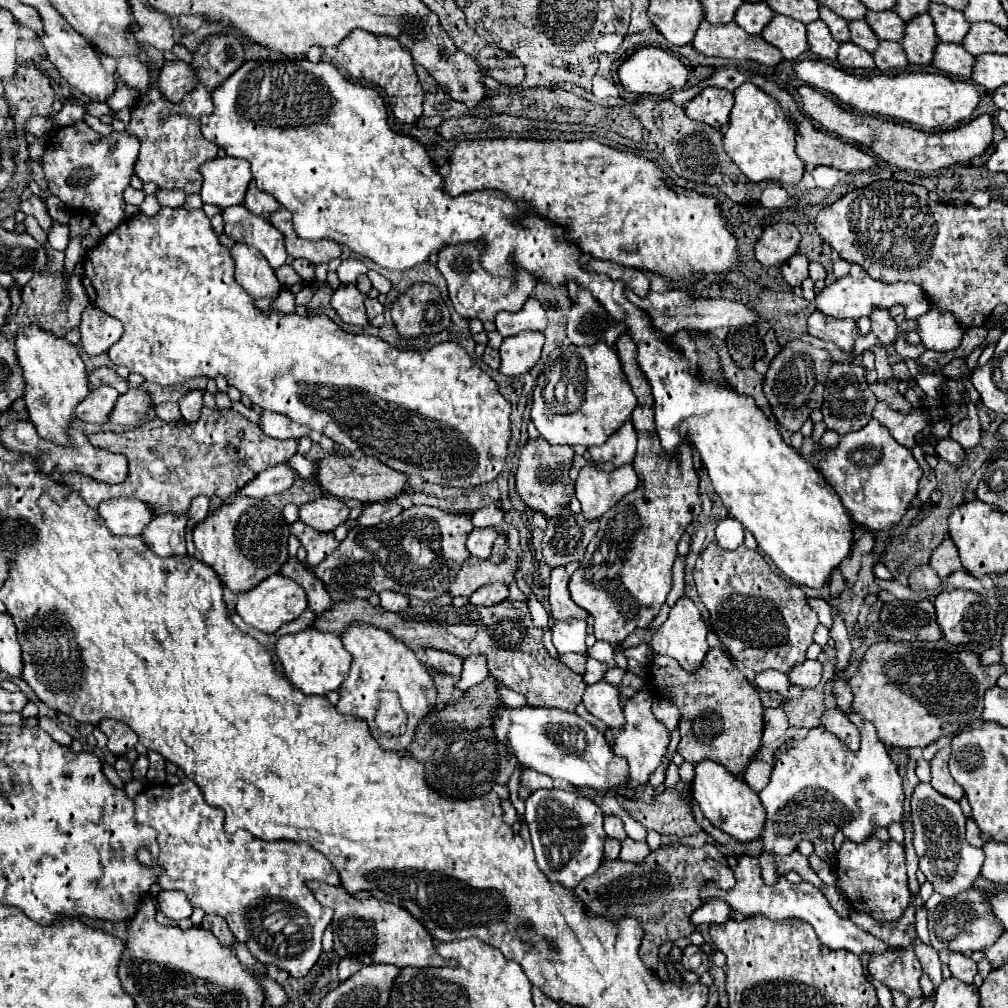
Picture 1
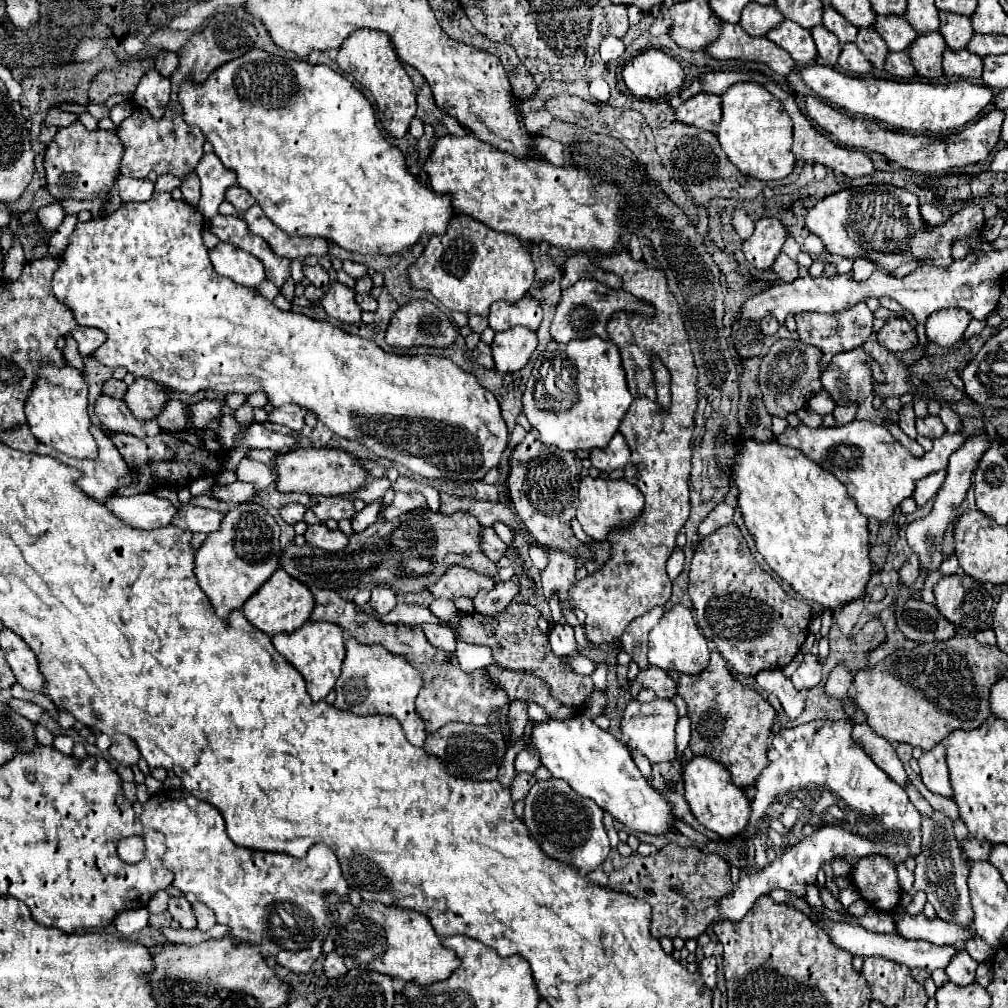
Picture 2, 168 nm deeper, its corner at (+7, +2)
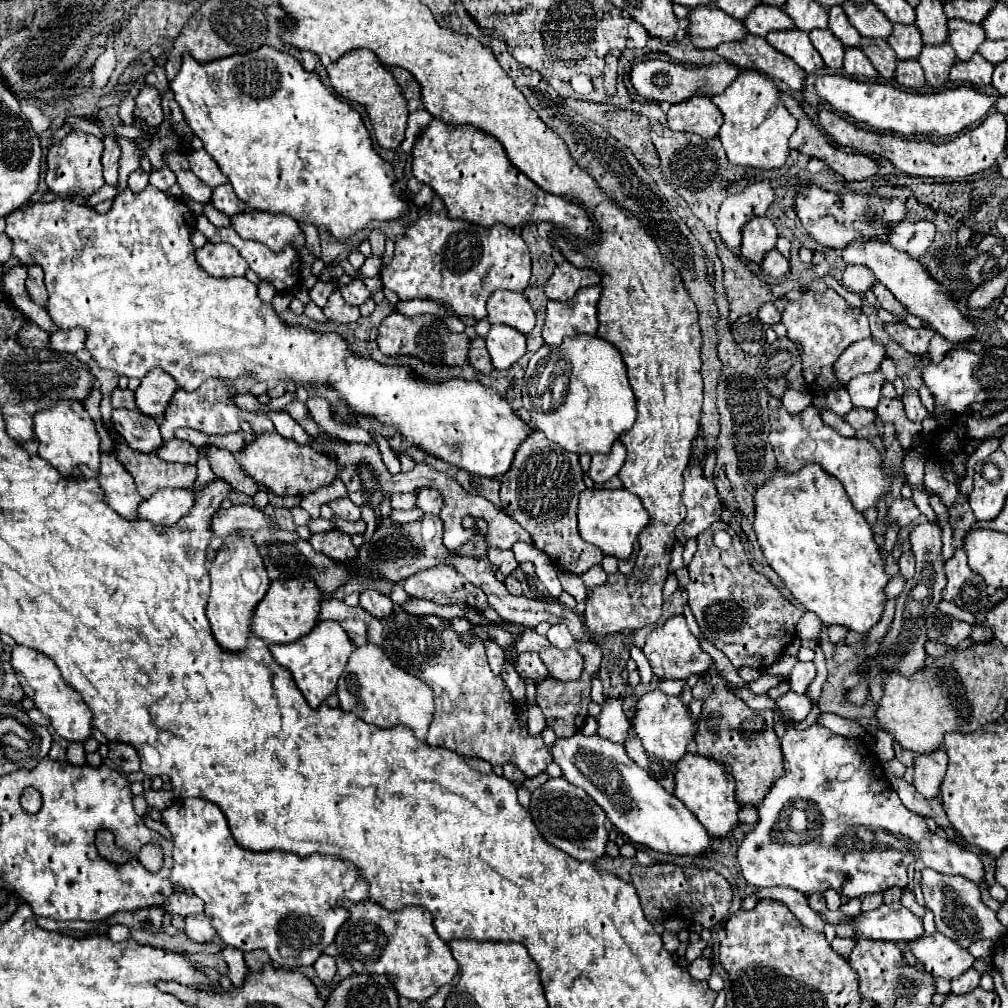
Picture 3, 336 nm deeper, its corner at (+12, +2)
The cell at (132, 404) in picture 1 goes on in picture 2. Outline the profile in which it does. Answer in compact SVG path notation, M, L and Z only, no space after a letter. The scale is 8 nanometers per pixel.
M137 378L129 386L129 390L125 394L125 402L137 418L151 420L163 412L165 404L169 402L169 396L167 396L167 388L163 384L149 380L149 378Z

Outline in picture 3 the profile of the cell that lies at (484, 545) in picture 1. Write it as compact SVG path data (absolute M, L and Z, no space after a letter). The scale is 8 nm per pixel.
M494 546L488 548L488 560L490 560L494 566L498 566L498 570L500 570L502 574L506 574L506 576L518 566L512 550L502 550L502 548L494 548Z

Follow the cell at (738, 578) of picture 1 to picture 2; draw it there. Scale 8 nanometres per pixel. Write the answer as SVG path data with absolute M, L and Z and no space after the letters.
M737 524L721 526L699 542L689 568L689 588L695 618L703 636L715 642L719 654L731 664L735 672L743 676L755 676L761 670L785 668L795 658L809 634L809 622L813 614L811 604L785 594L779 582L757 564Z

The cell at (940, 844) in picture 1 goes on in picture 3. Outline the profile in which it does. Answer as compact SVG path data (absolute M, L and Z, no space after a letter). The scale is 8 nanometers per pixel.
M924 868L920 888L924 894L926 906L934 912L936 930L942 932L944 936L952 938L958 946L968 948L972 942L976 942L980 938L998 940L1006 934L1006 928L996 920L996 914L982 902L980 890L974 882L968 882L962 876L946 876L936 870Z

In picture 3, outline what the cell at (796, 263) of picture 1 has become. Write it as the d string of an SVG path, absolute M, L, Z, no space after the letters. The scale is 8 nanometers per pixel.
M774 248L774 250L770 250L770 252L764 256L762 270L764 270L766 274L770 274L772 278L782 280L782 278L786 278L786 274L790 272L790 266L788 266L788 260Z

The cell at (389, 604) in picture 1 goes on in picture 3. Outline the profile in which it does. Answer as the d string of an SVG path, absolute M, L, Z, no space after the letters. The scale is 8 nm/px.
M368 588L360 594L360 606L376 618L388 618L394 612L392 600L374 588Z

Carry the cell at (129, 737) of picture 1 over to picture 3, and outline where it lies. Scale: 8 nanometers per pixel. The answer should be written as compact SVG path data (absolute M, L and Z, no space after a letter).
M110 742L108 744L108 758L116 764L122 772L138 772L140 770L140 756L134 746L124 742Z

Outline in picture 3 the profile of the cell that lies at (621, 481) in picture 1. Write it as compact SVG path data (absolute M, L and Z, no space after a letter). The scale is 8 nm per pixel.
M586 488L580 494L578 532L586 542L598 546L604 554L612 554L616 558L628 558L638 532L648 524L648 520L650 520L650 516L644 510L640 498L636 498L636 494L632 494L624 488L618 488L618 490Z

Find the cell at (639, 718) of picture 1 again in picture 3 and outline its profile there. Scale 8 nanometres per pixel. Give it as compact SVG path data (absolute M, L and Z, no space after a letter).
M652 690L638 700L636 714L634 718L630 718L630 726L634 734L642 740L642 746L648 754L654 754L656 758L664 758L668 762L678 762L686 754L686 746L696 732L684 702L678 696L668 696L660 690Z

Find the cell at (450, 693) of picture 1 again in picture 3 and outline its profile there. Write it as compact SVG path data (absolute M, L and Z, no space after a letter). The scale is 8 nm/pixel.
M336 598L322 600L320 620L336 620L356 646L378 646L378 642L382 642L380 648L392 658L396 666L418 676L434 690L436 710L426 744L454 750L464 756L478 756L490 764L504 766L506 762L512 762L528 778L544 772L552 762L550 750L542 738L530 736L528 728L518 726L514 712L516 704L504 680L492 674L482 640L474 640L470 646L462 644L448 622L436 616L412 616L400 610L384 620L376 620L360 606L352 608Z

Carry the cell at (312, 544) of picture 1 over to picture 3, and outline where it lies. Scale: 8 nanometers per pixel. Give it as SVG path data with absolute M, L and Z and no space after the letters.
M330 530L330 532L320 532L320 534L312 534L310 540L312 548L316 548L318 552L336 558L336 560L350 560L356 556L356 548L350 542L350 536L340 532L340 530Z

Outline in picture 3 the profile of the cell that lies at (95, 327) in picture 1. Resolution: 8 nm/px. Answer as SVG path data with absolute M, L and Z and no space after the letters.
M80 328L58 330L50 336L50 348L58 352L68 352L68 354L76 354L78 350L82 350L84 342L86 342L86 334Z

